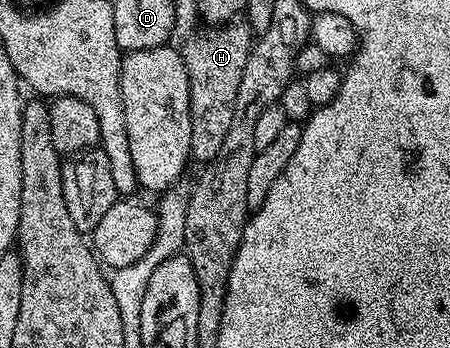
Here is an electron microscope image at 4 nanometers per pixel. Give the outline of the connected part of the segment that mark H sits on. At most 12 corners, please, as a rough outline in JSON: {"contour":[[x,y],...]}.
{"contour":[[247,20],[183,46],[193,162],[234,120],[254,34]]}

